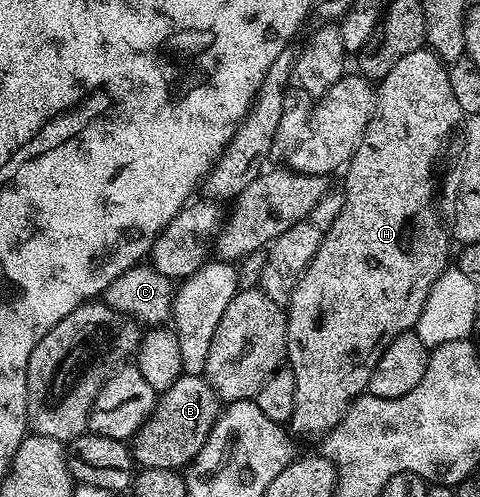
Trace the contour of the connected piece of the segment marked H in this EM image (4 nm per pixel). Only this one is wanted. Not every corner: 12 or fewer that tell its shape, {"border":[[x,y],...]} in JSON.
{"border":[[426,46],[378,81],[287,303],[289,422],[341,423],[431,290],[464,112]]}

